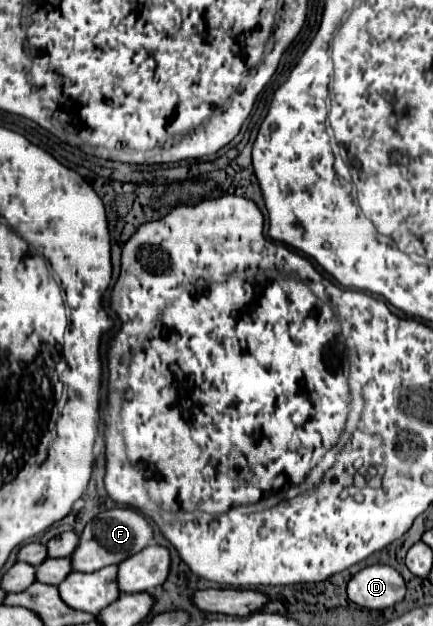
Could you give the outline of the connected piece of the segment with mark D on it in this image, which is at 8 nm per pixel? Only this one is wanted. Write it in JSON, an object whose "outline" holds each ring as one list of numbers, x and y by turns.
{"outline":[[371,565,347,585,349,599,365,609,387,609,405,597,405,579,389,565]]}

